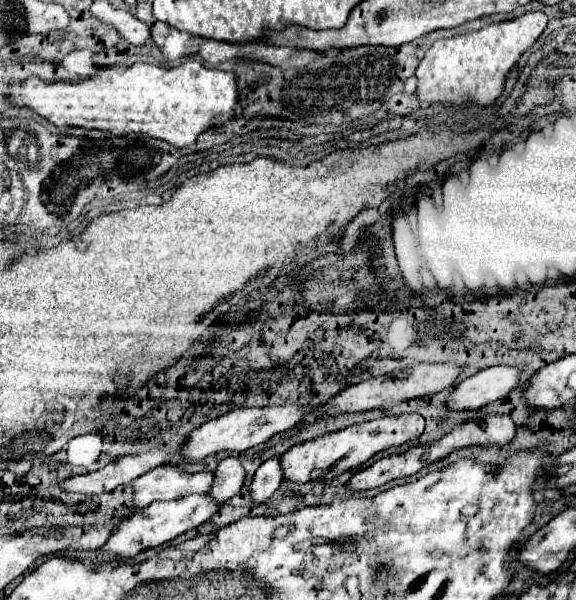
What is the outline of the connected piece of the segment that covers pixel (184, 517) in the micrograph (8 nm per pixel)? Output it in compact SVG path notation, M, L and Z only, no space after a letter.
M190 494L178 500L168 500L168 502L152 502L152 506L146 506L144 510L136 510L132 516L124 518L124 522L120 522L116 526L116 530L110 534L108 542L98 548L98 558L100 560L128 560L128 558L136 558L140 552L156 548L164 542L174 540L176 536L198 528L202 522L206 522L216 510L220 508L220 504L216 504L208 494Z

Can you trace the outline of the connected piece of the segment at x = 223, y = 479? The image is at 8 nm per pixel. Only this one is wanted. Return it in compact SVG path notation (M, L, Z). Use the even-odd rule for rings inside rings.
M224 458L218 468L214 470L214 484L210 486L208 494L218 498L216 502L226 502L228 498L236 496L244 484L244 468L238 458Z

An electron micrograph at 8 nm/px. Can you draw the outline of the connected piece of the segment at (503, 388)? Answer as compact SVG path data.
M492 366L462 380L446 398L450 410L478 410L510 394L520 378L518 368Z

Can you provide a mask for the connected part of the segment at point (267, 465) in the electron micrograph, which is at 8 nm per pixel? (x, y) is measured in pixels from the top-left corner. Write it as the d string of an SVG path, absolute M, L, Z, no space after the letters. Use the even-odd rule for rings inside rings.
M270 458L260 468L256 470L252 484L250 484L250 498L256 504L266 502L276 488L282 484L282 468L280 468L280 458Z

